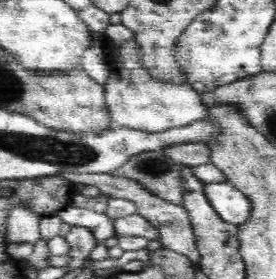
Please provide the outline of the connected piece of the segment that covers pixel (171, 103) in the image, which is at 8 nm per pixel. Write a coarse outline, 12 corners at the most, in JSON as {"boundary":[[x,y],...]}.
{"boundary":[[133,39],[109,58],[113,124],[161,132],[204,118],[189,84],[154,80]]}

